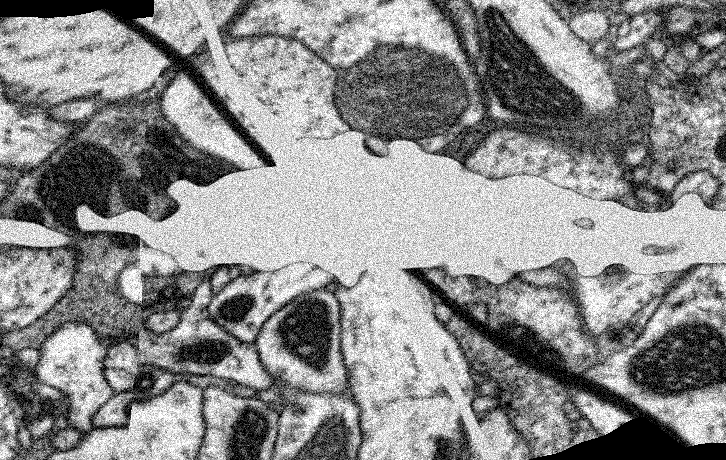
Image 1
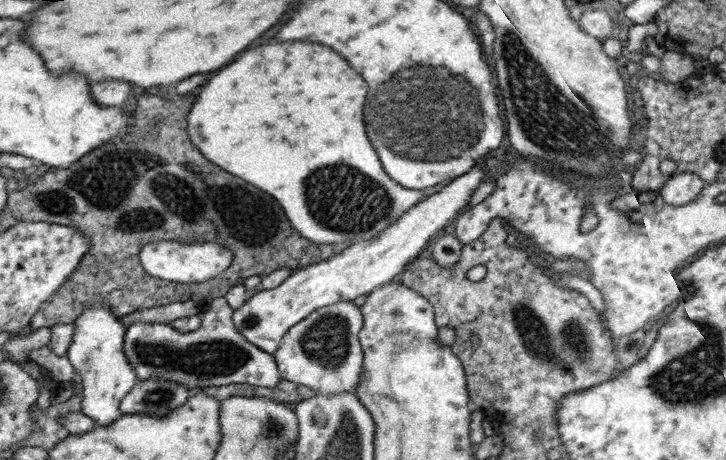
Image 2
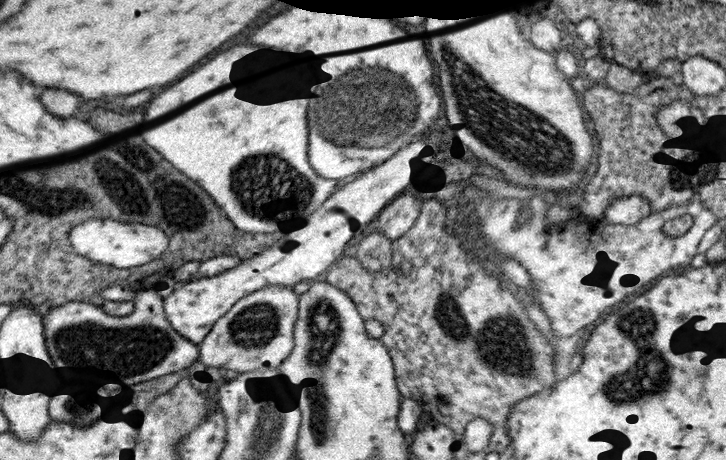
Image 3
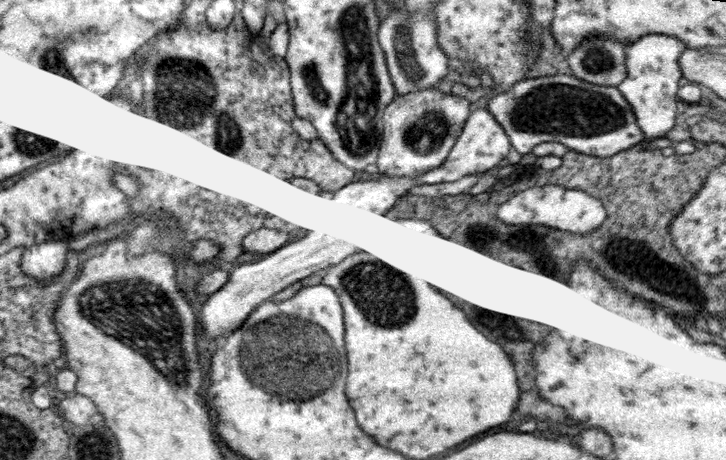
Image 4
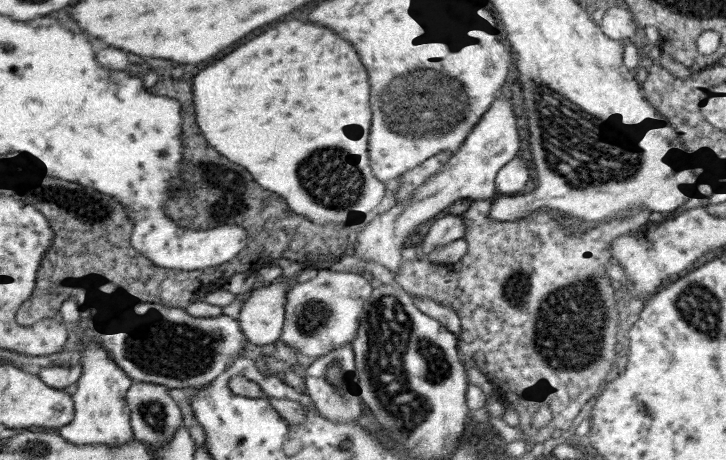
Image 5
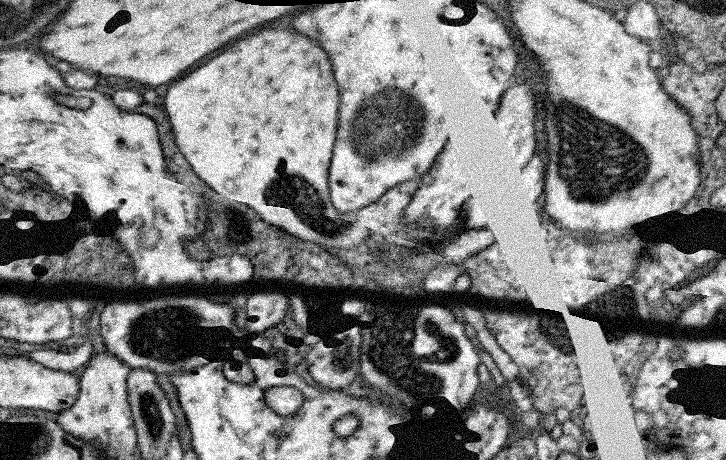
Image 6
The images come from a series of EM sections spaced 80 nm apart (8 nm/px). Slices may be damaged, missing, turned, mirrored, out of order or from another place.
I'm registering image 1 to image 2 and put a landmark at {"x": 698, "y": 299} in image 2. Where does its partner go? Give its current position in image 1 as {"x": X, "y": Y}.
{"x": 695, "y": 308}

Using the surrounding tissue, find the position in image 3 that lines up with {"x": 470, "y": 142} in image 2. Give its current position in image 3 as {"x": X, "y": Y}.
{"x": 405, "y": 129}

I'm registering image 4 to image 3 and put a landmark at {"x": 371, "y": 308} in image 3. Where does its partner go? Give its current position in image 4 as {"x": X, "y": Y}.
{"x": 306, "y": 145}

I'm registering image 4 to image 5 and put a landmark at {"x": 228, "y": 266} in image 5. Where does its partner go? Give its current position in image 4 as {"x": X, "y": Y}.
{"x": 512, "y": 189}

